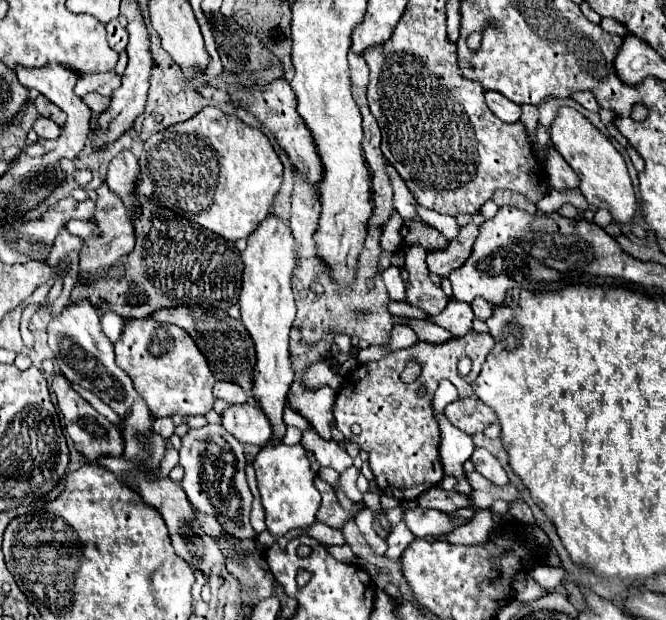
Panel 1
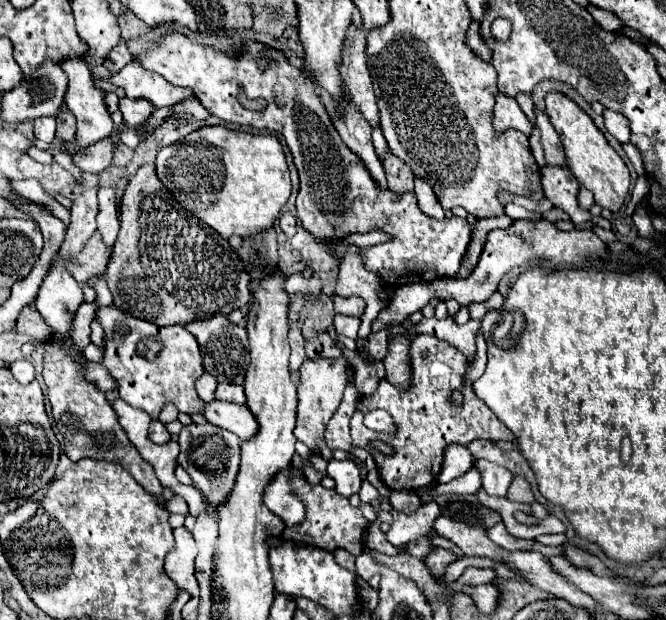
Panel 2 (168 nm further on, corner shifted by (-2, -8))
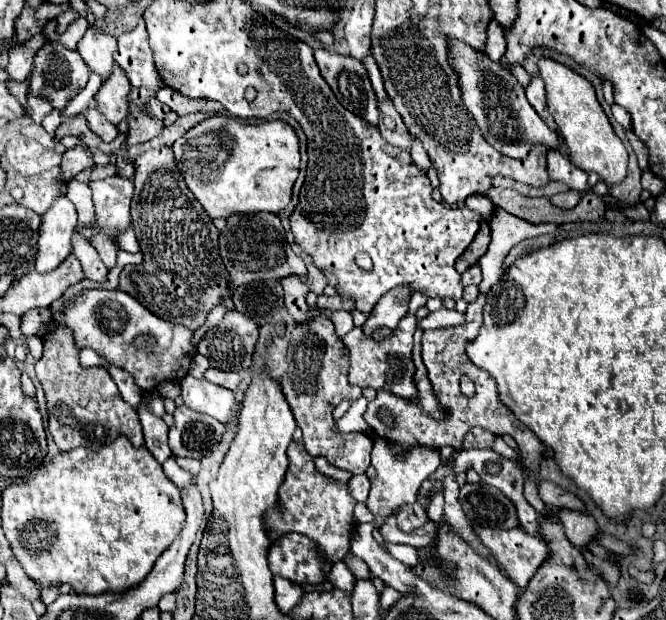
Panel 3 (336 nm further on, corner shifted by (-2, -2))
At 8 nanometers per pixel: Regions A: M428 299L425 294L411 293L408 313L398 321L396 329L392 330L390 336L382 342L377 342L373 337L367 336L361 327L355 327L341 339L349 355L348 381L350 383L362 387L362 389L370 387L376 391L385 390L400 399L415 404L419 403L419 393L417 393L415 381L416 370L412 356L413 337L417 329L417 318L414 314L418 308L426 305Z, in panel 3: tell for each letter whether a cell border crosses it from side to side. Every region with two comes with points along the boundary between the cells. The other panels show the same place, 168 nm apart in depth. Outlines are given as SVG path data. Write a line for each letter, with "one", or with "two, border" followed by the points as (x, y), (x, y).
A: one

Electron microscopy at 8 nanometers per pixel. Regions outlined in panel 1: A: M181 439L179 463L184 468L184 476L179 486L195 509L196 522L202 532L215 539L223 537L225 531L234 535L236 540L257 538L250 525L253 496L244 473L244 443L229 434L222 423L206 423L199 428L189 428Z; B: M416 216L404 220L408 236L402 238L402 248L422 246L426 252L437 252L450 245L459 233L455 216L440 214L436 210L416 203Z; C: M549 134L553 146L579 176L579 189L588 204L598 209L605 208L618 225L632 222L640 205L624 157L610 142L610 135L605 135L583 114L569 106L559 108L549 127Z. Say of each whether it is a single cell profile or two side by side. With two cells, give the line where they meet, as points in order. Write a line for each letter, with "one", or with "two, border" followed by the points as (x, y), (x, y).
A: two, border (195, 511), (198, 510), (210, 515), (224, 531)
B: two, border (416, 216), (421, 217), (435, 227), (449, 241)
C: one

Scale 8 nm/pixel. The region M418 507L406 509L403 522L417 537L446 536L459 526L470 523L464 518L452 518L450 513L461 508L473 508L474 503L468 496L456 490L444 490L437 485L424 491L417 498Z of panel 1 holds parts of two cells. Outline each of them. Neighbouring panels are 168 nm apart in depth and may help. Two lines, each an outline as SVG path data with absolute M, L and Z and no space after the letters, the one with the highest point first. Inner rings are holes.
M440 485L433 486L428 491L424 491L422 495L418 495L417 502L418 507L437 509L447 513L453 513L461 508L474 509L474 503L468 496L456 490L444 490Z
M417 507L405 510L403 522L413 534L424 539L425 536L446 536L455 528L470 523L470 520L452 518L450 513L437 509Z

